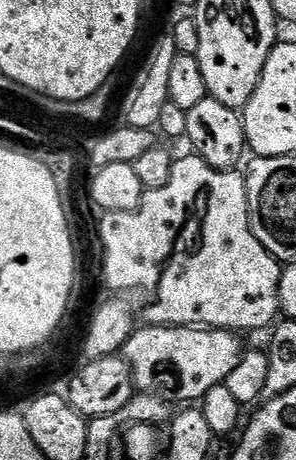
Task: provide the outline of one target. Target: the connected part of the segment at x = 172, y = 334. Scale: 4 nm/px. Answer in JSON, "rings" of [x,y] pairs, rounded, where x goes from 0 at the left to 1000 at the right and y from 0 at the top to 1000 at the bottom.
{"rings":[[[486,707],[480,713],[459,715],[456,724],[443,728],[436,741],[416,750],[409,763],[412,776],[429,780],[432,791],[443,793],[443,807],[456,820],[456,837],[473,850],[483,852],[554,852],[568,848],[578,857],[595,857],[598,863],[618,872],[618,878],[659,878],[689,865],[706,852],[706,843],[723,839],[757,837],[774,817],[774,809],[787,809],[787,800],[801,800],[807,776],[828,767],[828,752],[807,746],[811,728],[774,717],[706,717],[682,709],[503,709]]]}

